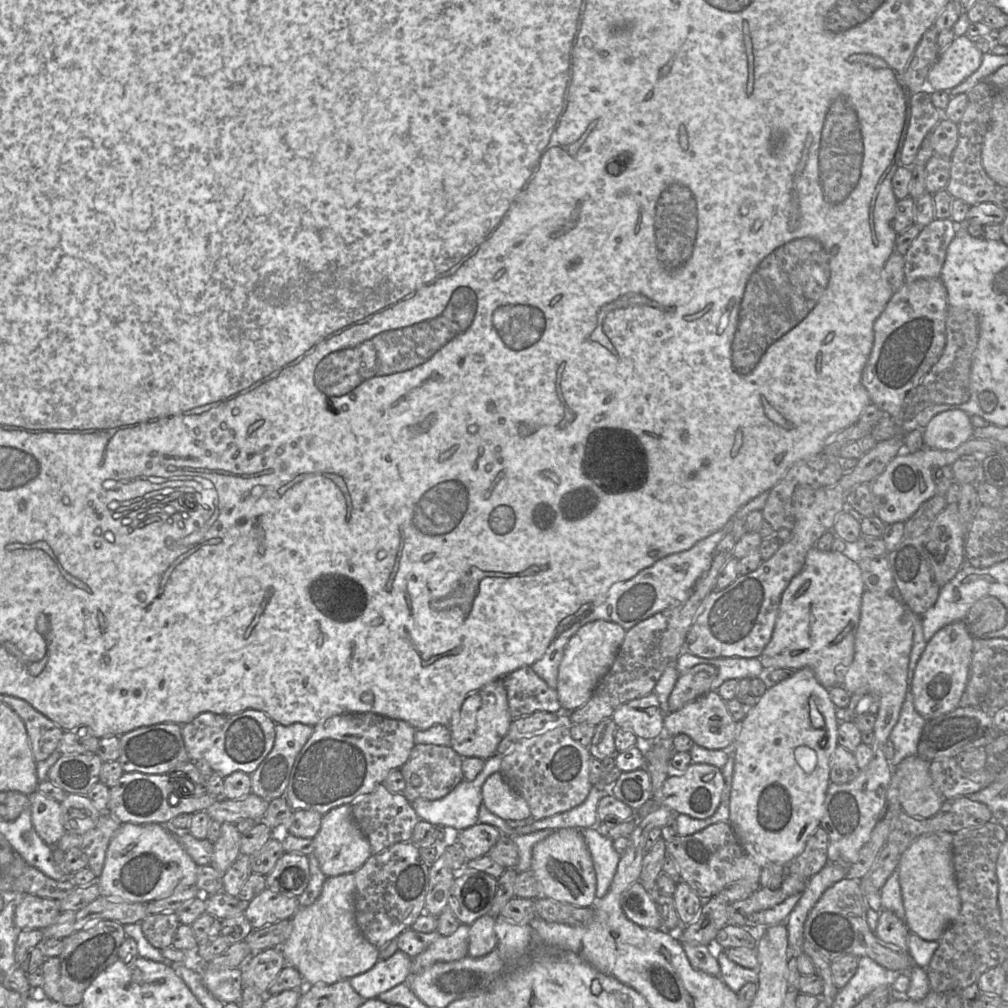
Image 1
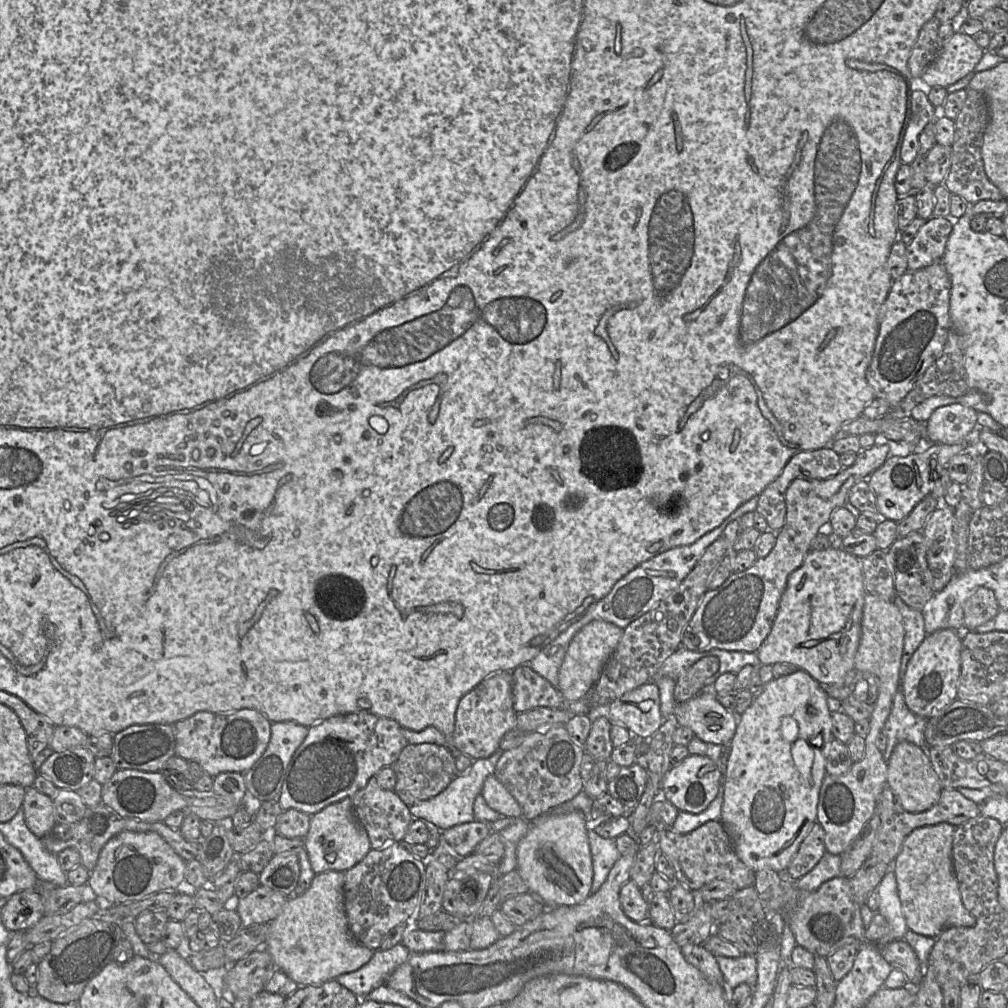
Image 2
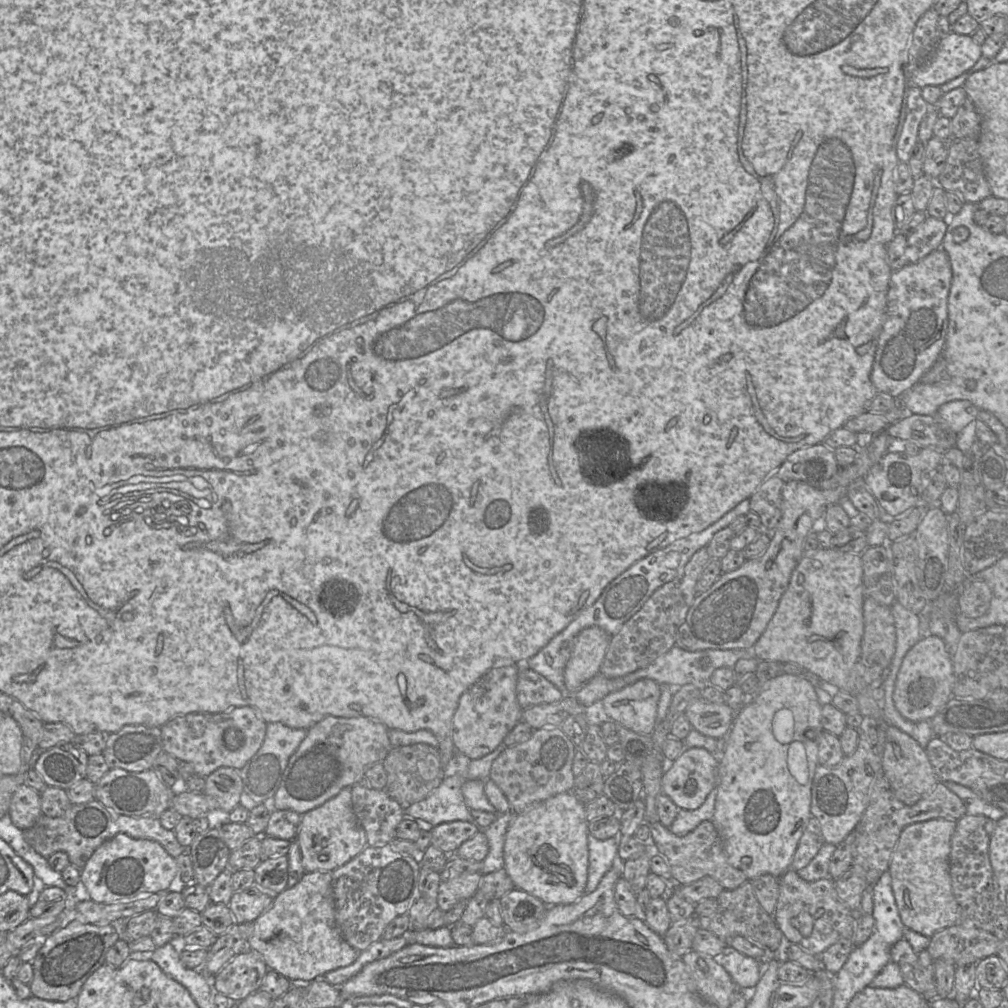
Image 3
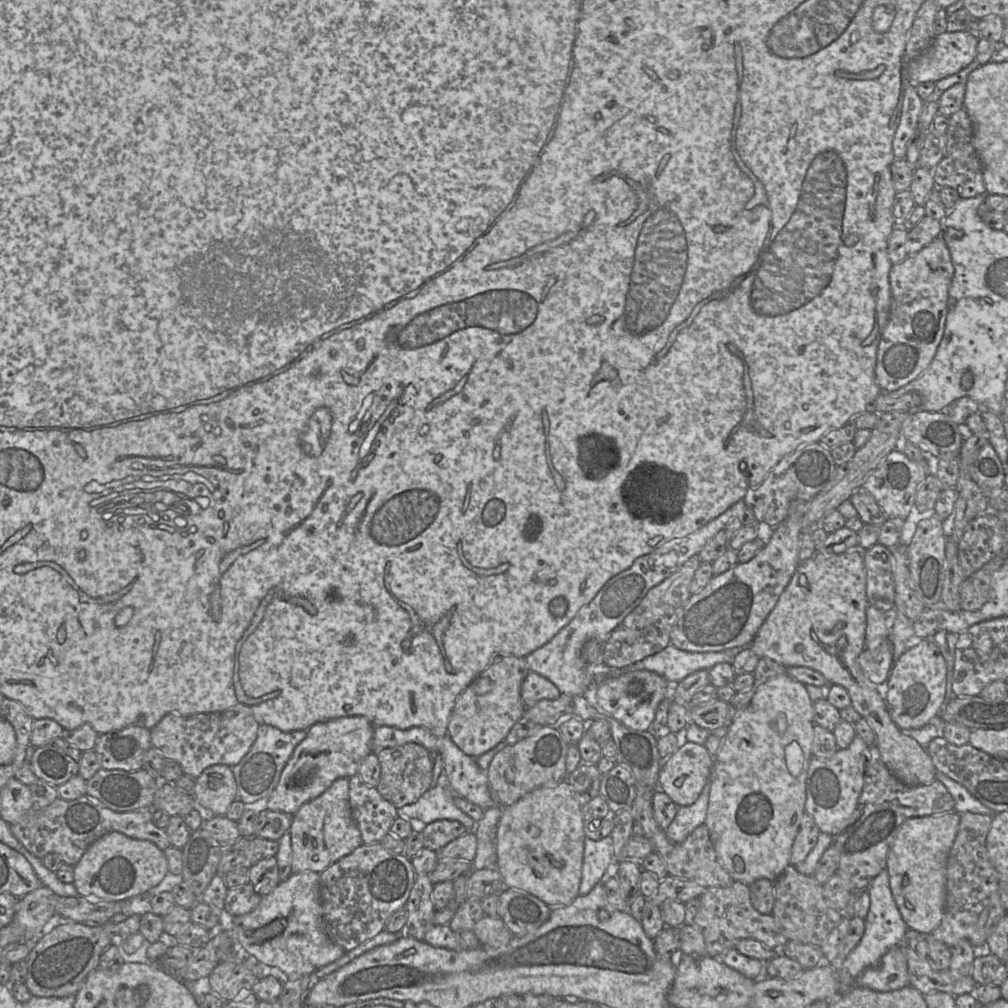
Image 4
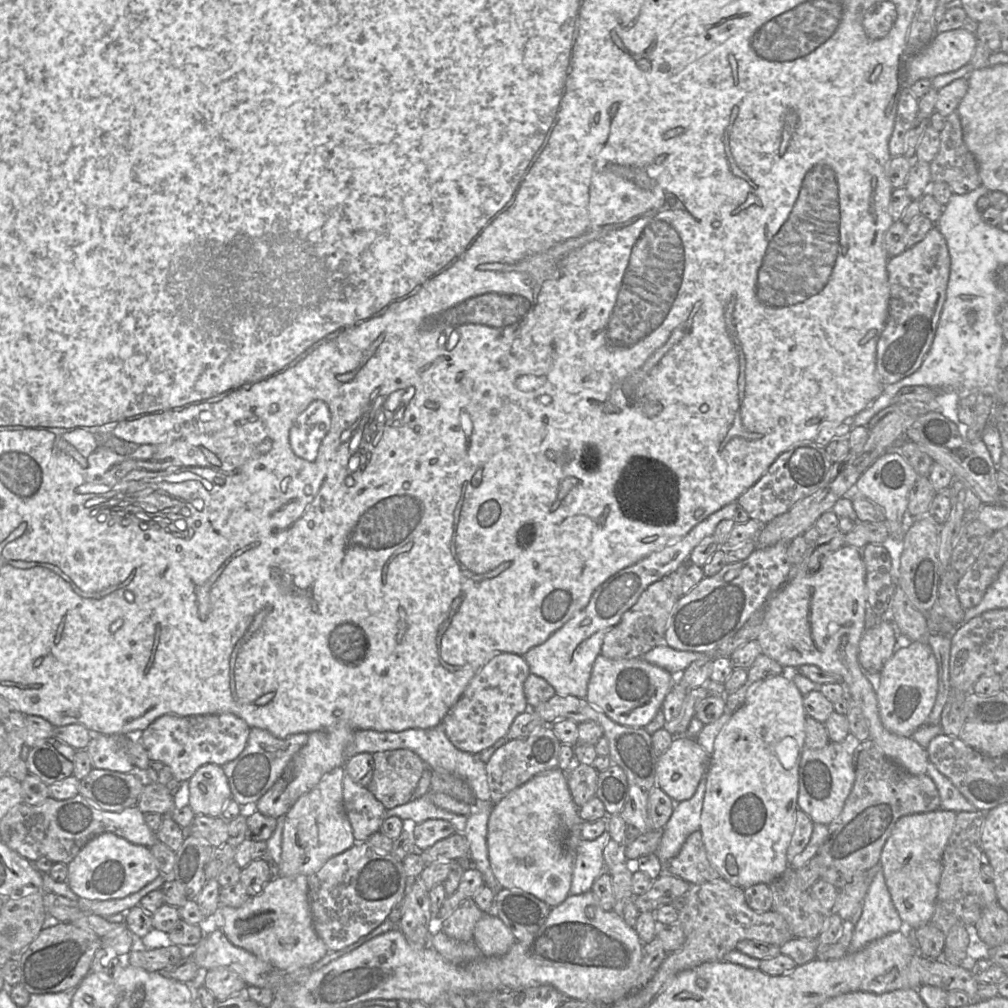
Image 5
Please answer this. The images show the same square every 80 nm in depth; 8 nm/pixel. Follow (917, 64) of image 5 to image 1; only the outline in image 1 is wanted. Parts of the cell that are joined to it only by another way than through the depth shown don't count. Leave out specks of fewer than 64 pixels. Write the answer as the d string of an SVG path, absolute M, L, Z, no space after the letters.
M967 35L955 37L930 70L928 83L936 91L954 88L979 68L982 55Z

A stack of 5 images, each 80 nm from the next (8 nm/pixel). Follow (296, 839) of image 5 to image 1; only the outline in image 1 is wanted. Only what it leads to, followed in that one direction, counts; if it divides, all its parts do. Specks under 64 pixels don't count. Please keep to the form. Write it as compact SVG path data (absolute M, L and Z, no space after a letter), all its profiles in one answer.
M350 804L335 807L322 815L321 827L313 838L313 843L313 854L317 858L319 867L326 877L353 874L372 855L369 841L356 824Z

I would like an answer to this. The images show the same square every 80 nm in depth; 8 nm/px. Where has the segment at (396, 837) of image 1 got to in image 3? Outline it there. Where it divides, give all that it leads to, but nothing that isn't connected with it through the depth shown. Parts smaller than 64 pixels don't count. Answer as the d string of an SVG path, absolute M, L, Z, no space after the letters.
M365 781L351 787L353 810L365 830L369 846L389 844L396 838L396 828L404 819L404 809L384 789L375 789Z

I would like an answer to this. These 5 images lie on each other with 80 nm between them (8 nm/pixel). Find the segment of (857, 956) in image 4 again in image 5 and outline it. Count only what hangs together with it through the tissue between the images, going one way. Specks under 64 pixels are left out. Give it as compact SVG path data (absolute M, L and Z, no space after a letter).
M878 870L864 898L862 915L855 924L849 953L860 951L872 941L898 931L904 931L904 922L892 901L884 873Z

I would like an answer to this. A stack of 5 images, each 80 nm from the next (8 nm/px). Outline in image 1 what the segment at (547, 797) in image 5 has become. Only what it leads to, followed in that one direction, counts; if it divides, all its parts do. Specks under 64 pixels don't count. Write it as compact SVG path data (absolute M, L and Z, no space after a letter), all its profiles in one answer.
M575 828L555 830L545 839L536 843L532 849L531 870L541 885L541 895L543 897L577 907L588 908L593 906L596 898L596 873L591 855L580 830Z

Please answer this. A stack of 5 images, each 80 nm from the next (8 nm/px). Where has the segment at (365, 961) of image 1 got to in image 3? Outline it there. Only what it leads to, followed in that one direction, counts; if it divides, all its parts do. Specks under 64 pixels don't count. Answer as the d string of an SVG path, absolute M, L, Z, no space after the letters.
M328 871L306 872L296 884L287 887L284 891L275 895L272 905L253 922L253 933L249 937L248 942L250 949L259 952L263 956L267 966L269 967L269 970L279 972L280 974L288 978L290 981L292 981L294 985L299 984L299 982L311 982L313 980L323 978L323 976L329 971L348 966L358 958L360 953L360 951L353 948L344 939L337 924L332 884L332 872Z

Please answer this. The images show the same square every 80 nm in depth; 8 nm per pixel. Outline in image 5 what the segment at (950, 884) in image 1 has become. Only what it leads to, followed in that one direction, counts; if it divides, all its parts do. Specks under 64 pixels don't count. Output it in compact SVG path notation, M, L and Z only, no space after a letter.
M951 810L916 813L901 817L887 839L880 858L892 901L906 926L917 929L931 922L943 867L943 854L956 824L957 813Z

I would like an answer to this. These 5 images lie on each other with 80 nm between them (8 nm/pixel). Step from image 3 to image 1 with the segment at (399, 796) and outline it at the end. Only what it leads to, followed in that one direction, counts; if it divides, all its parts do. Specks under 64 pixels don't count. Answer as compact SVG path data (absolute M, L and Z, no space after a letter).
M415 744L408 760L399 769L406 781L402 794L410 803L416 799L443 798L464 780L461 766L462 757L451 746Z

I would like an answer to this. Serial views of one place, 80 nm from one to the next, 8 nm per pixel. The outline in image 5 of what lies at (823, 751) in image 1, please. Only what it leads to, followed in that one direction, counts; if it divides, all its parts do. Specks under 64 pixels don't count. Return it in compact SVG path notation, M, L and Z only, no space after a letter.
M789 672L754 683L743 705L730 716L714 742L699 830L712 867L722 879L743 889L759 883L770 885L789 866L787 849L799 809L799 766L806 747L803 697Z

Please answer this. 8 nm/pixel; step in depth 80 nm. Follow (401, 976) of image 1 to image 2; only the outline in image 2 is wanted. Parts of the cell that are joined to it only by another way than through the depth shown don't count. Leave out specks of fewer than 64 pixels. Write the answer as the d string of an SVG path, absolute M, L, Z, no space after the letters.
M402 943L388 950L376 950L372 958L356 971L344 973L336 980L359 998L386 984L390 975L407 959L411 952Z

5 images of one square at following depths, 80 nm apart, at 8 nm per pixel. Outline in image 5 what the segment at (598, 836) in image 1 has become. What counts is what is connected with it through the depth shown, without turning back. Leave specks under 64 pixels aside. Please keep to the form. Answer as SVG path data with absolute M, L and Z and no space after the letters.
M605 831L595 840L582 839L576 850L570 895L580 895L591 890L594 881L605 870L603 850L610 840Z

